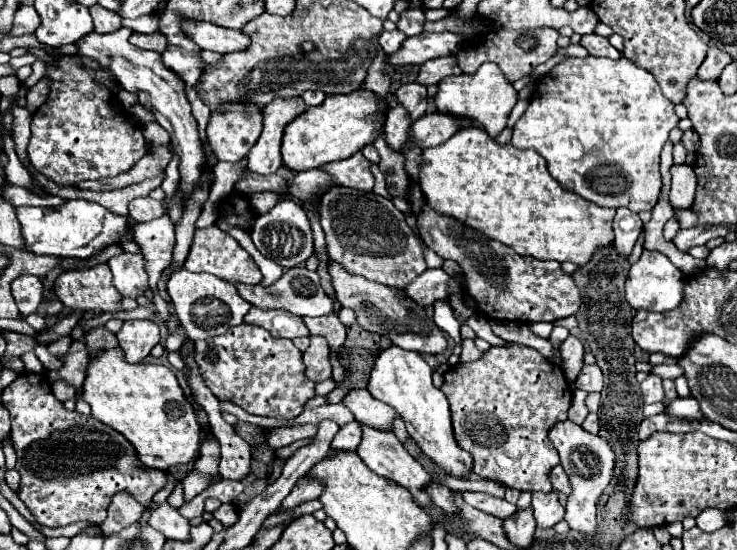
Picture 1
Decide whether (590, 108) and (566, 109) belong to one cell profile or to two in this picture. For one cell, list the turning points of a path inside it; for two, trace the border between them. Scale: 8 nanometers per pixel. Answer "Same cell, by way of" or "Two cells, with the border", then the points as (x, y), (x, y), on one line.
Same cell, by way of (578, 111)

